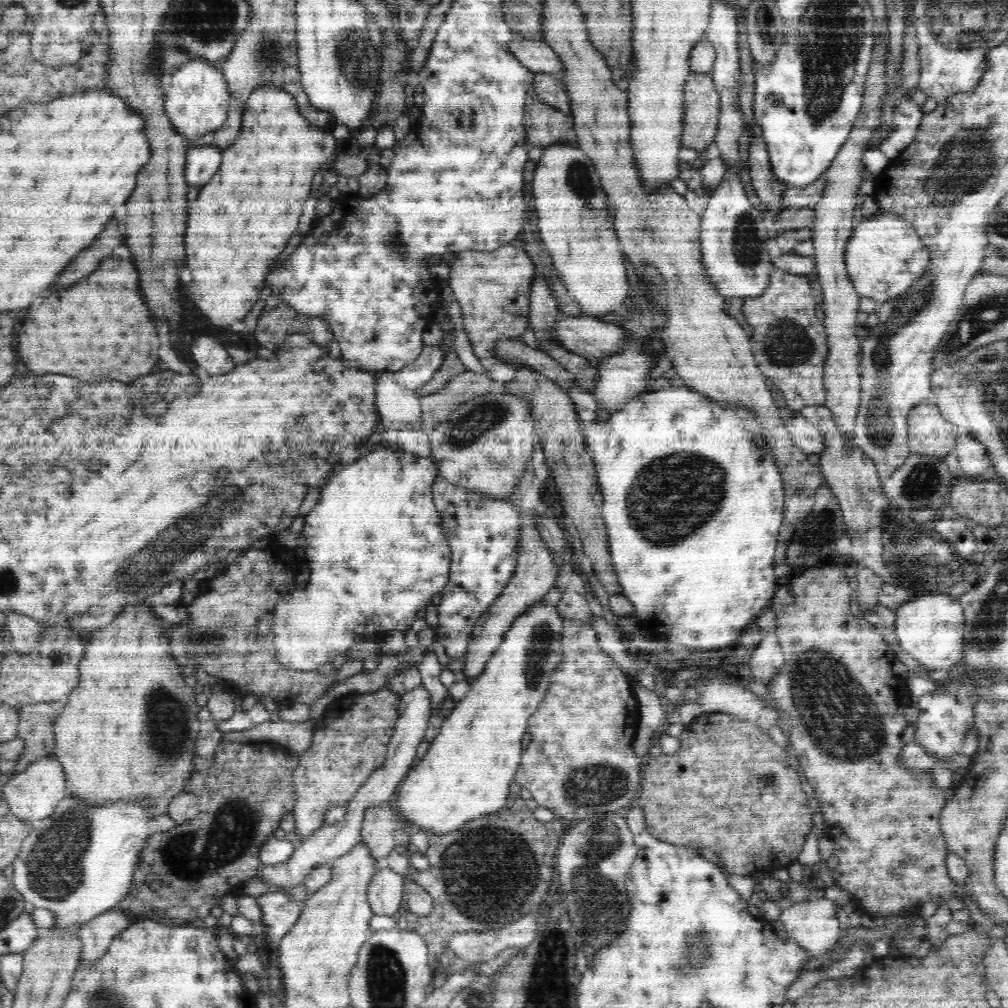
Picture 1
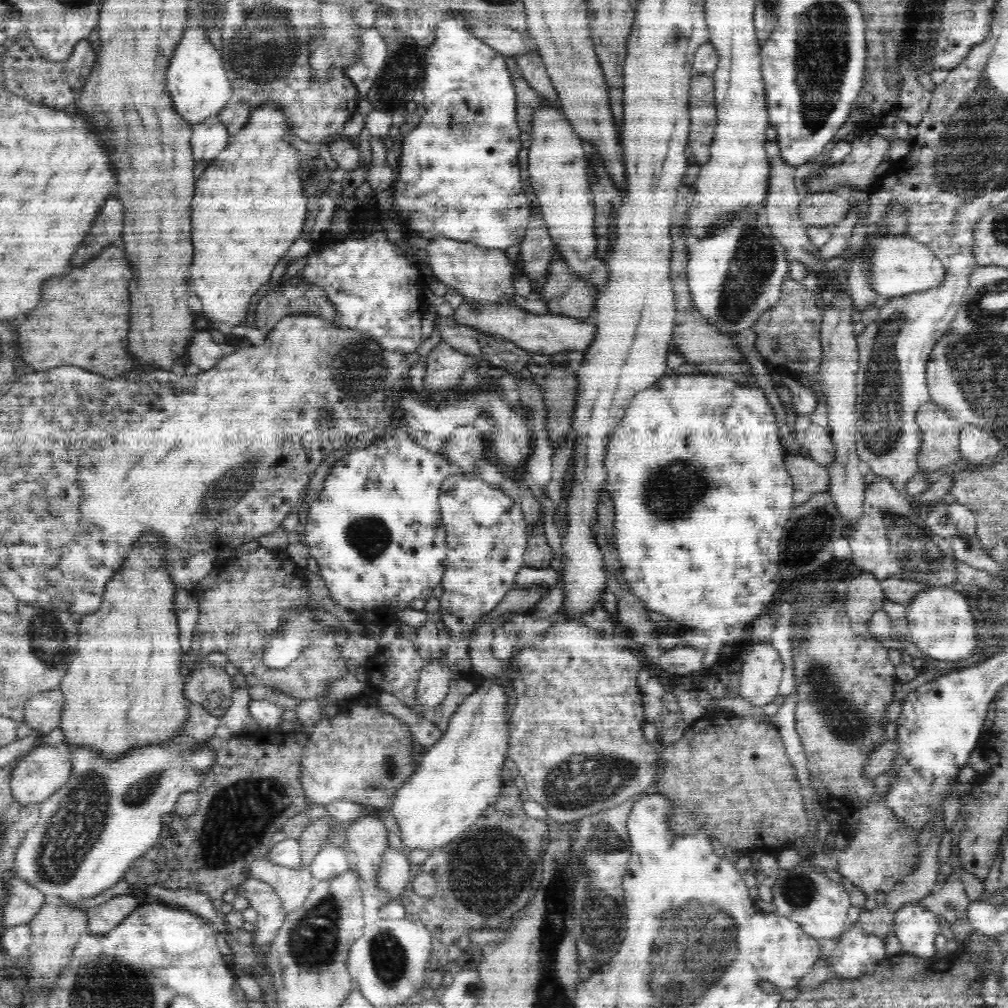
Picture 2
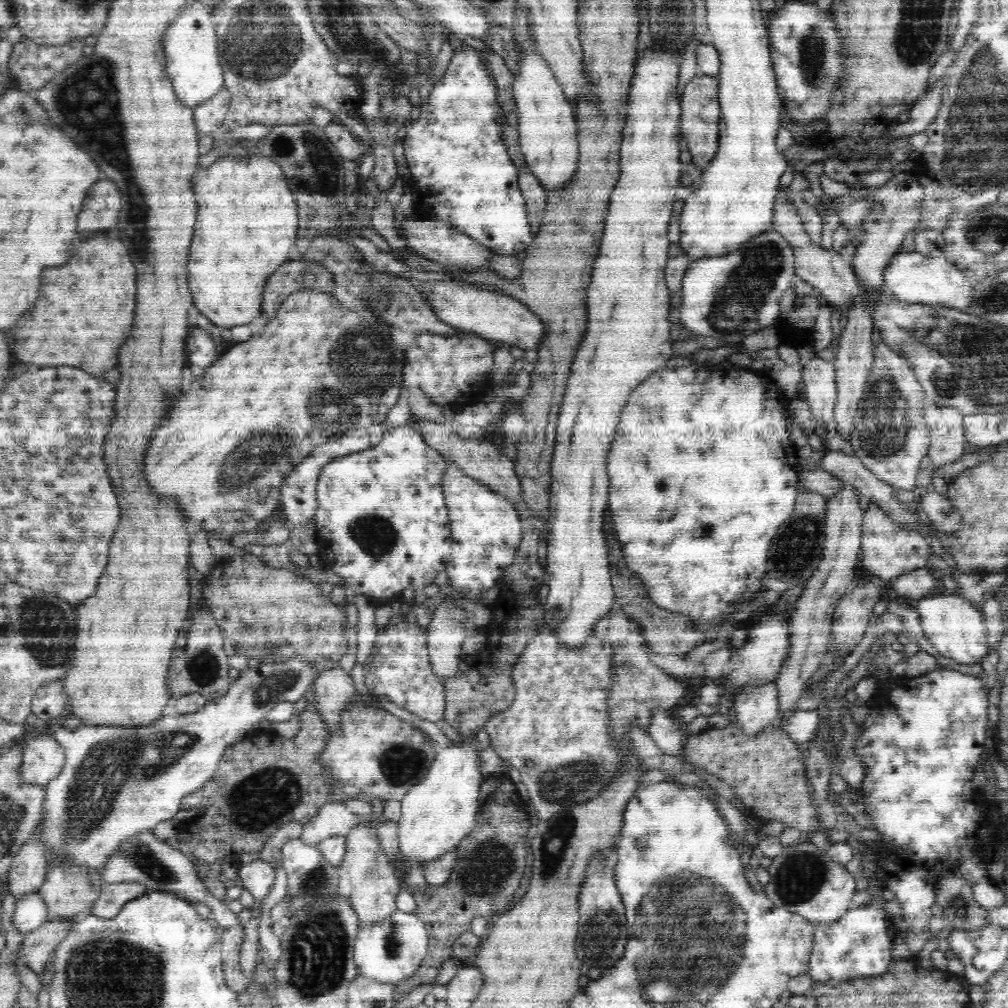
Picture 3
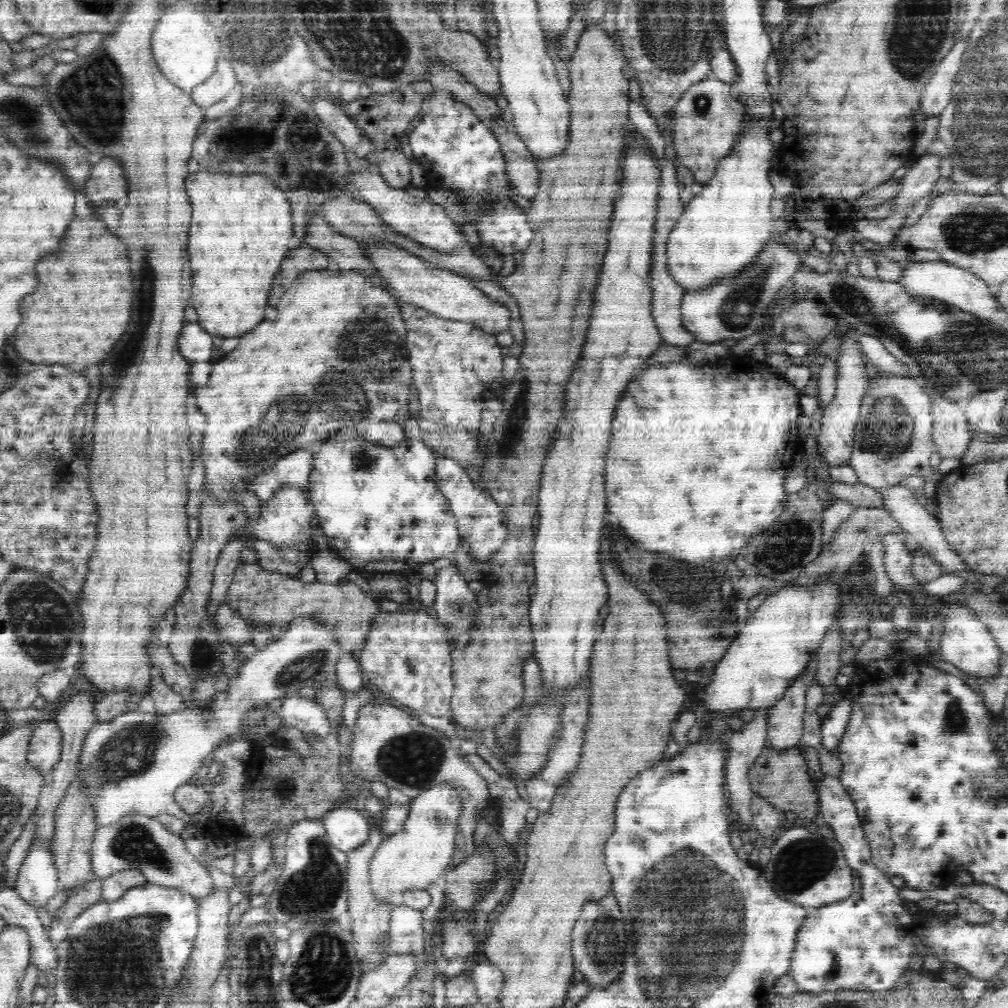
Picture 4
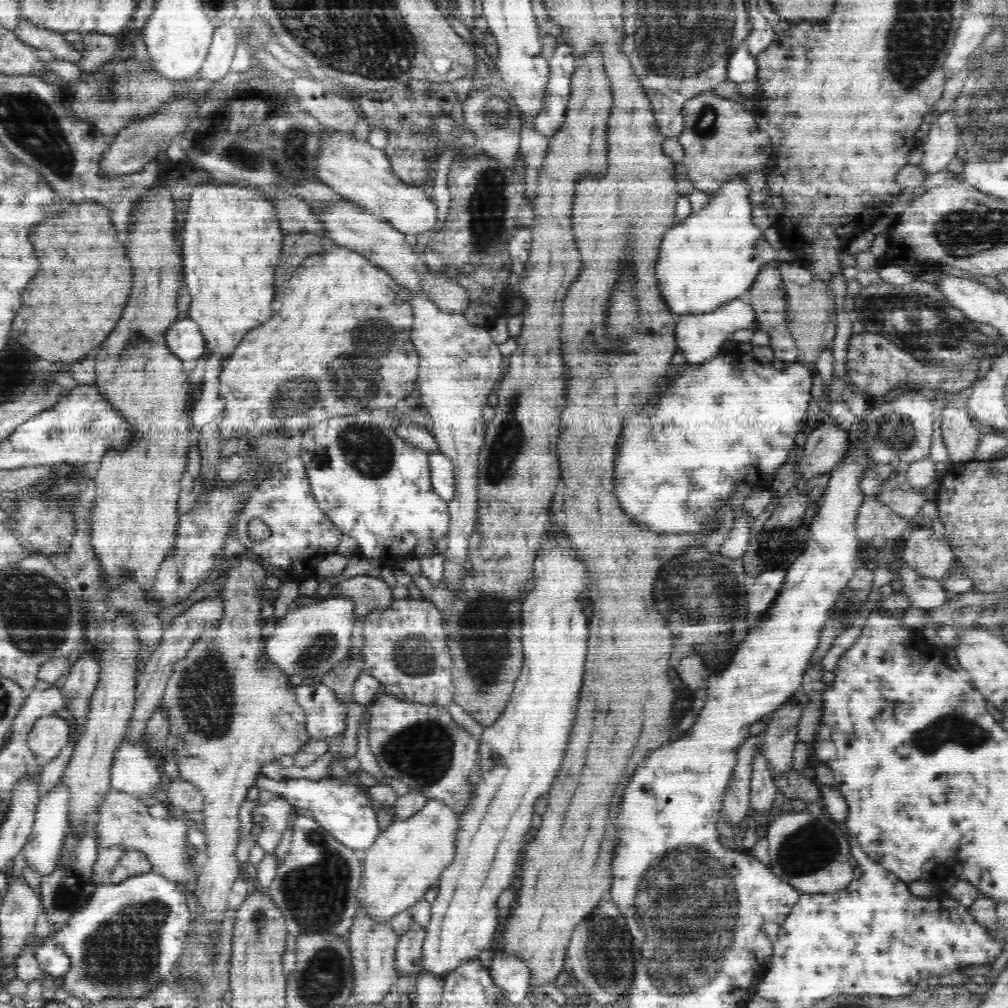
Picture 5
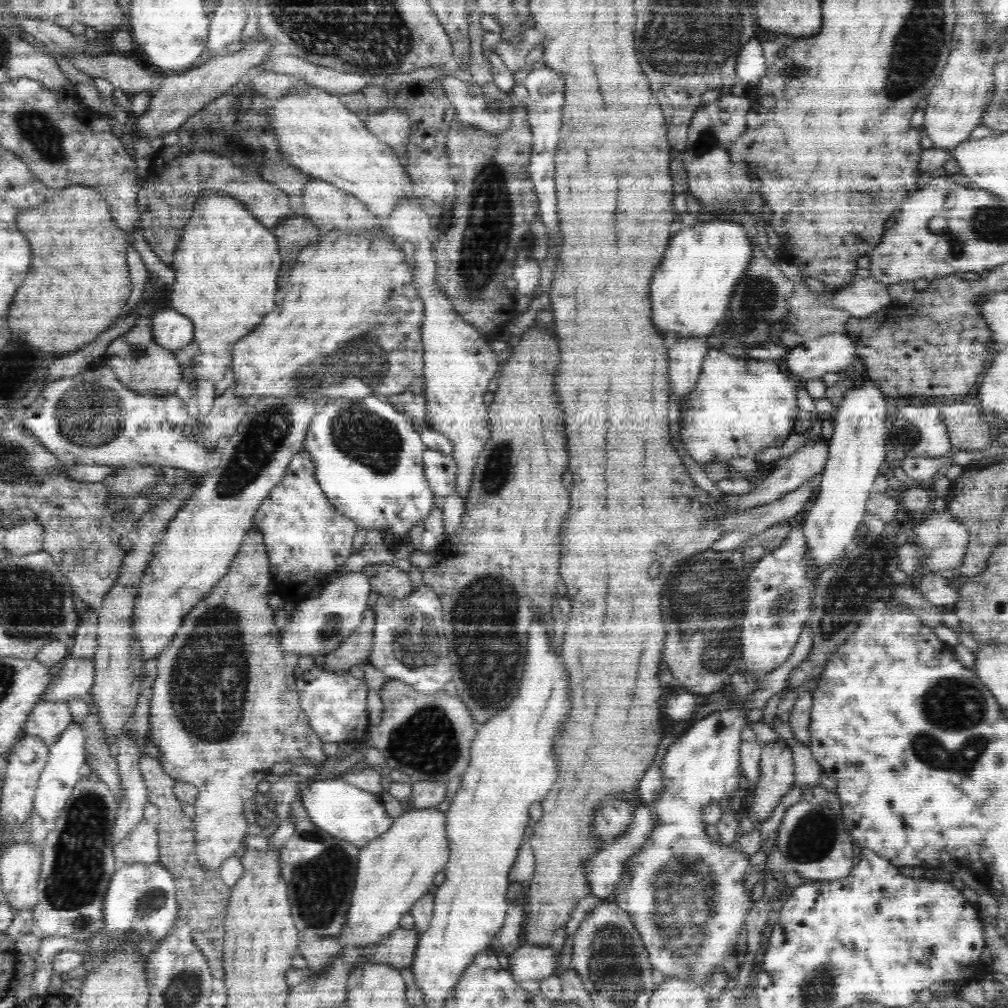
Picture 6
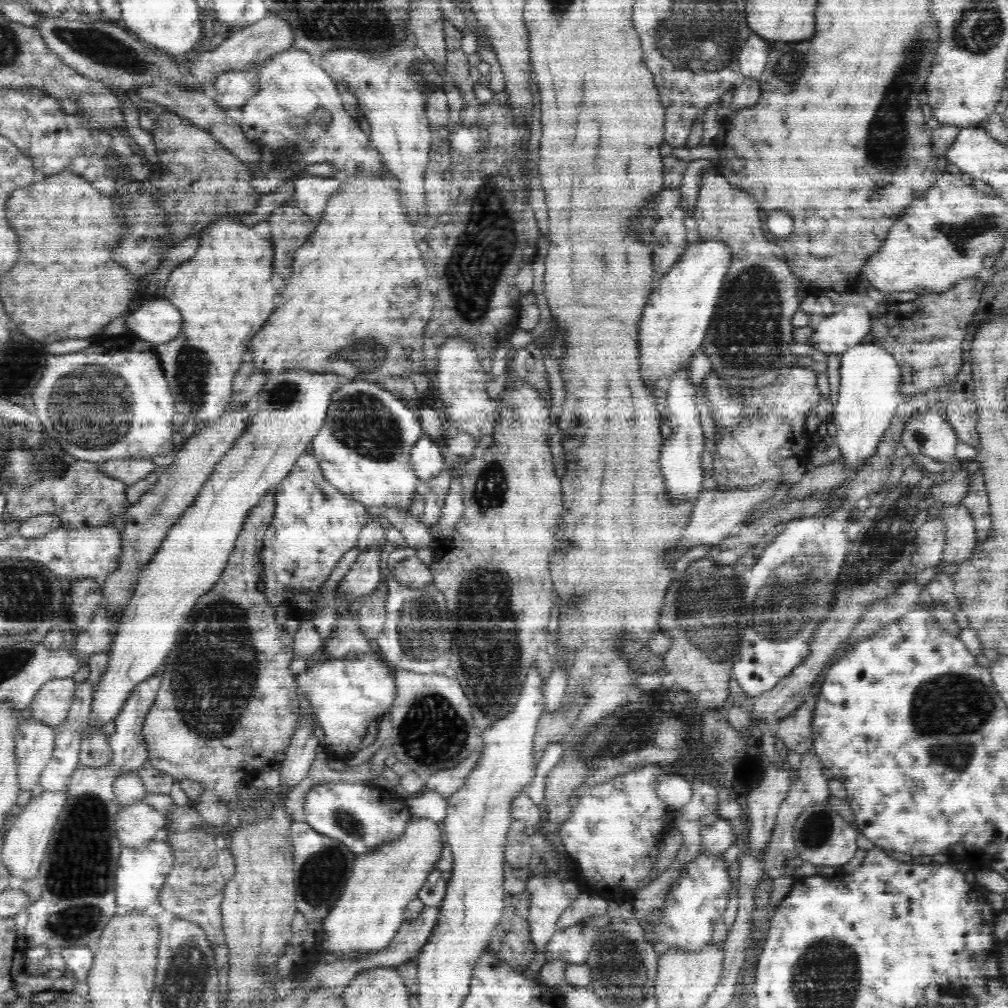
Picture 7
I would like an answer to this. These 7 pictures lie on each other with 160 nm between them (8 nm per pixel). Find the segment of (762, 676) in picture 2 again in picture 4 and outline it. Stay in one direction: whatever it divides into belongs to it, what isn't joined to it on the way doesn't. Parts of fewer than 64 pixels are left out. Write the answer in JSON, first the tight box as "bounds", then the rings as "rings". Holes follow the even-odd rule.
{"bounds":[725,713,768,824],"rings":[[[764,713],[755,714],[754,718],[747,722],[743,728],[732,732],[732,738],[728,740],[728,760],[725,764],[725,792],[727,797],[727,806],[732,809],[733,814],[746,824],[753,820],[750,812],[753,792],[749,783],[748,769],[756,761],[756,758],[762,754],[764,746],[768,742],[768,723]]]}

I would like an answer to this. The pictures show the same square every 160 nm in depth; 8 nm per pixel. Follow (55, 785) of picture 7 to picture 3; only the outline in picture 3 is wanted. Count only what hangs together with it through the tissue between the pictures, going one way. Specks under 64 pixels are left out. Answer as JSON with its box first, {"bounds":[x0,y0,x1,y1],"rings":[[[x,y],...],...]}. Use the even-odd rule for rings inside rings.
{"bounds":[12,892,48,936],"rings":[[[40,892],[31,893],[31,896],[16,902],[12,924],[20,934],[25,936],[34,932],[38,926],[42,926],[47,916],[48,911],[40,897]]]}

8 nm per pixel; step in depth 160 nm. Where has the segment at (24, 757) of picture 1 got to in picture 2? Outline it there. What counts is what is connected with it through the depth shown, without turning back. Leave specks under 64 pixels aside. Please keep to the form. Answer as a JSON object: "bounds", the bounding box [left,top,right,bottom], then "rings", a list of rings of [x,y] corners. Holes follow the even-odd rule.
{"bounds":[23,689,65,736],"rings":[[[60,689],[42,691],[27,702],[23,720],[31,726],[35,736],[50,734],[59,726],[64,702],[65,697]]]}

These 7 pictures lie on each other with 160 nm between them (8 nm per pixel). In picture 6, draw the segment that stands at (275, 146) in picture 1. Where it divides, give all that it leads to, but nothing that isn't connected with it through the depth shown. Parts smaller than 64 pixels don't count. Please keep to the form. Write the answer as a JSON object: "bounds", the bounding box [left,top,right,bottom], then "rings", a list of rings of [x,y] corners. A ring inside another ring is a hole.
{"bounds":[168,191,280,384],"rings":[[[204,191],[196,200],[192,214],[181,232],[177,251],[170,265],[174,277],[173,283],[168,288],[168,295],[172,309],[188,316],[194,322],[194,340],[188,348],[181,347],[182,352],[174,350],[173,356],[176,357],[177,364],[182,366],[184,374],[192,376],[186,378],[188,382],[210,380],[212,384],[216,384],[224,378],[226,368],[230,366],[234,344],[242,336],[246,336],[252,328],[256,328],[262,322],[264,314],[270,314],[276,308],[274,300],[280,270],[279,244],[276,235],[260,223],[250,209],[230,195]]]}

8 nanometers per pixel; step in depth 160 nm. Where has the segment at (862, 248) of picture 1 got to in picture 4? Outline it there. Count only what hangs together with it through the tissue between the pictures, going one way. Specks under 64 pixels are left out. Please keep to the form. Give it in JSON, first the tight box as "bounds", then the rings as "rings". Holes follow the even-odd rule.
{"bounds":[898,260,998,318],"rings":[[[944,260],[930,262],[909,262],[904,268],[898,284],[908,296],[927,296],[957,307],[966,312],[972,312],[982,318],[990,318],[998,312],[998,297],[993,293],[994,287],[988,285],[972,272],[960,269]]]}

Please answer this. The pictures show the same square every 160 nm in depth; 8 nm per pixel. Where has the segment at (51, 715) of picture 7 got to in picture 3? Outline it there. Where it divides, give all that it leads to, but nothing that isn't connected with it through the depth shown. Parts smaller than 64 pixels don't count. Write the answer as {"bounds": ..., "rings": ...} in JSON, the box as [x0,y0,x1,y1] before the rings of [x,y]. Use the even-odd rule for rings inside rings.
{"bounds":[19,728,65,786],"rings":[[[51,728],[34,732],[24,747],[23,764],[19,766],[23,782],[46,786],[53,781],[65,764],[65,749],[49,734]]]}

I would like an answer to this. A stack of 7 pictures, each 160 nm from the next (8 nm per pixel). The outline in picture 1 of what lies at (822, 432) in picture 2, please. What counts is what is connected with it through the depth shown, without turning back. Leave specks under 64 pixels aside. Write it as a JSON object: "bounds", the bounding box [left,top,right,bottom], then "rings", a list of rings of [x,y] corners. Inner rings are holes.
{"bounds":[783,414,824,454],"rings":[[[796,414],[788,419],[783,426],[785,434],[792,437],[794,444],[804,454],[821,453],[824,448],[823,434],[806,418]]]}

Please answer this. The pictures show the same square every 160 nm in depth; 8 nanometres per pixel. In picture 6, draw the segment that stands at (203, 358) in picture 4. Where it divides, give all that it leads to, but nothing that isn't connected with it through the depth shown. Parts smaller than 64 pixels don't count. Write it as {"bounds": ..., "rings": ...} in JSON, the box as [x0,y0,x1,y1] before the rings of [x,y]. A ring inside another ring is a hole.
{"bounds":[149,309,192,351],"rings":[[[176,309],[154,311],[149,318],[152,340],[169,351],[180,350],[192,342],[192,322]]]}

